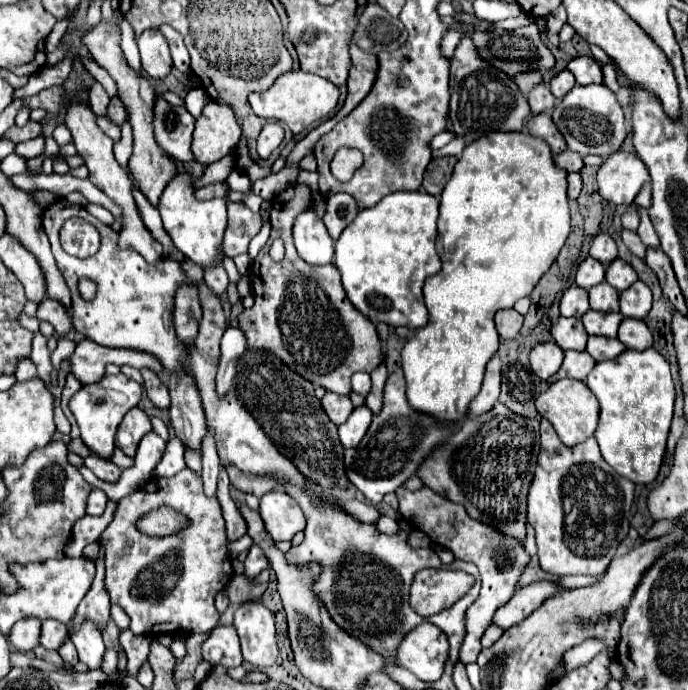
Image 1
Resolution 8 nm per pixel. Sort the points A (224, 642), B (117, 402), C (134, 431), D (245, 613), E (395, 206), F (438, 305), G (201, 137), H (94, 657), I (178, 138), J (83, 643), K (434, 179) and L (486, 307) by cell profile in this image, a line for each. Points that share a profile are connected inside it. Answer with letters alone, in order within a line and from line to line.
A
B
C
D
E
F L
G
H J
I
K

